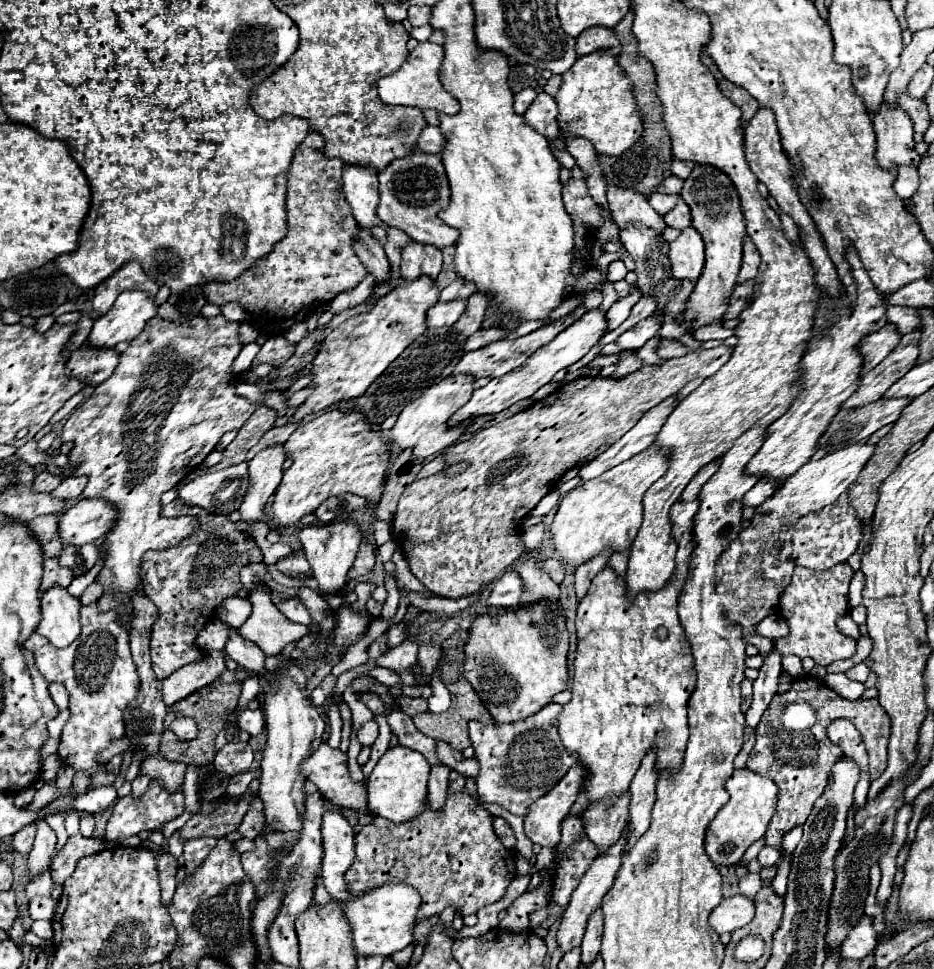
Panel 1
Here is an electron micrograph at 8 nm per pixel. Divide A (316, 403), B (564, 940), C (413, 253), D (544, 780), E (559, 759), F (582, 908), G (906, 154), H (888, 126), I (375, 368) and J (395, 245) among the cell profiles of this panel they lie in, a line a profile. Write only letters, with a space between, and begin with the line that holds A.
A I
B F
C
D E
G H
J

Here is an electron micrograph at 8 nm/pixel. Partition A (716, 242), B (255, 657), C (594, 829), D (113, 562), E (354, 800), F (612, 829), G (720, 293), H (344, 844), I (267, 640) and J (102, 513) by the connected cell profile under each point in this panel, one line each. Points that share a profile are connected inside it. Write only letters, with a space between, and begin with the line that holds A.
A G
B
C F
D
E
H
I
J

